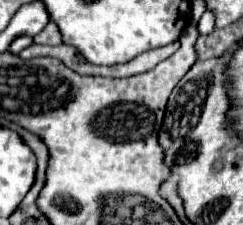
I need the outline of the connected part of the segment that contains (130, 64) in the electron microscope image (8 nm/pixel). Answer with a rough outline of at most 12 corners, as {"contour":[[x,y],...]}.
{"contour":[[179,41],[113,67],[113,77],[145,73],[179,49]]}

